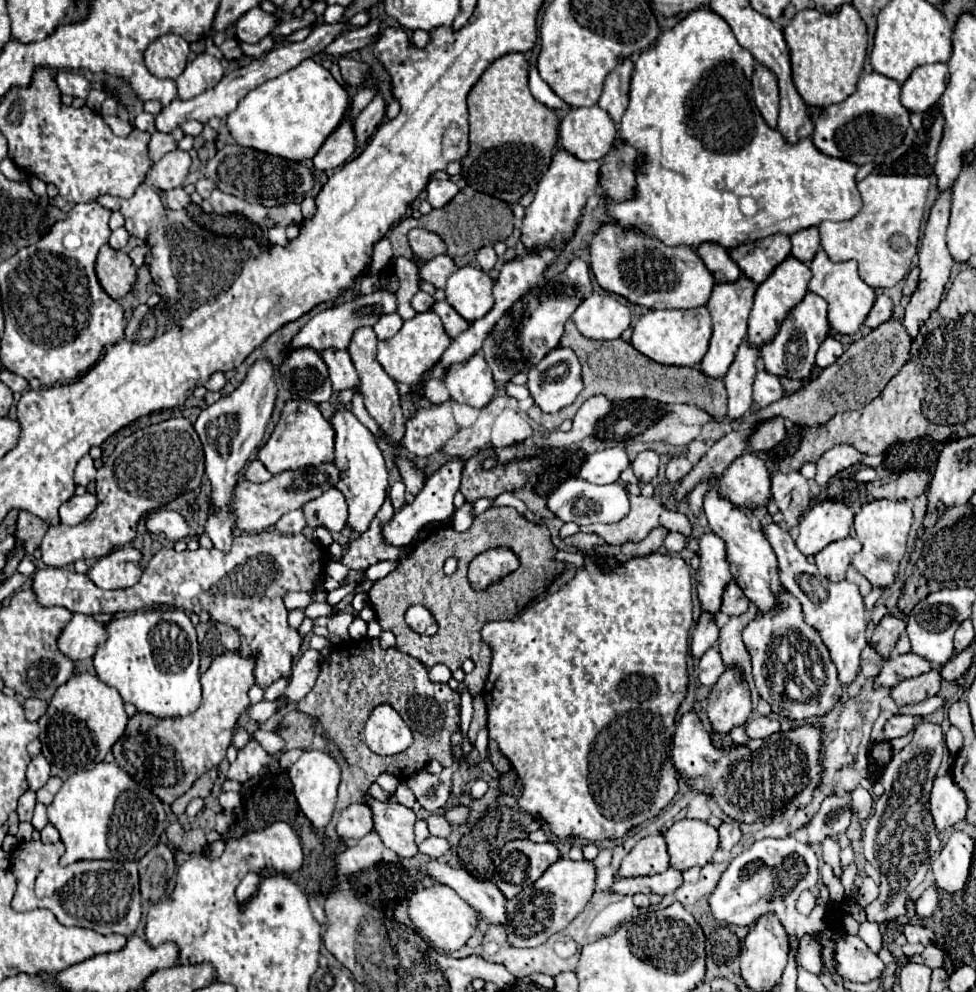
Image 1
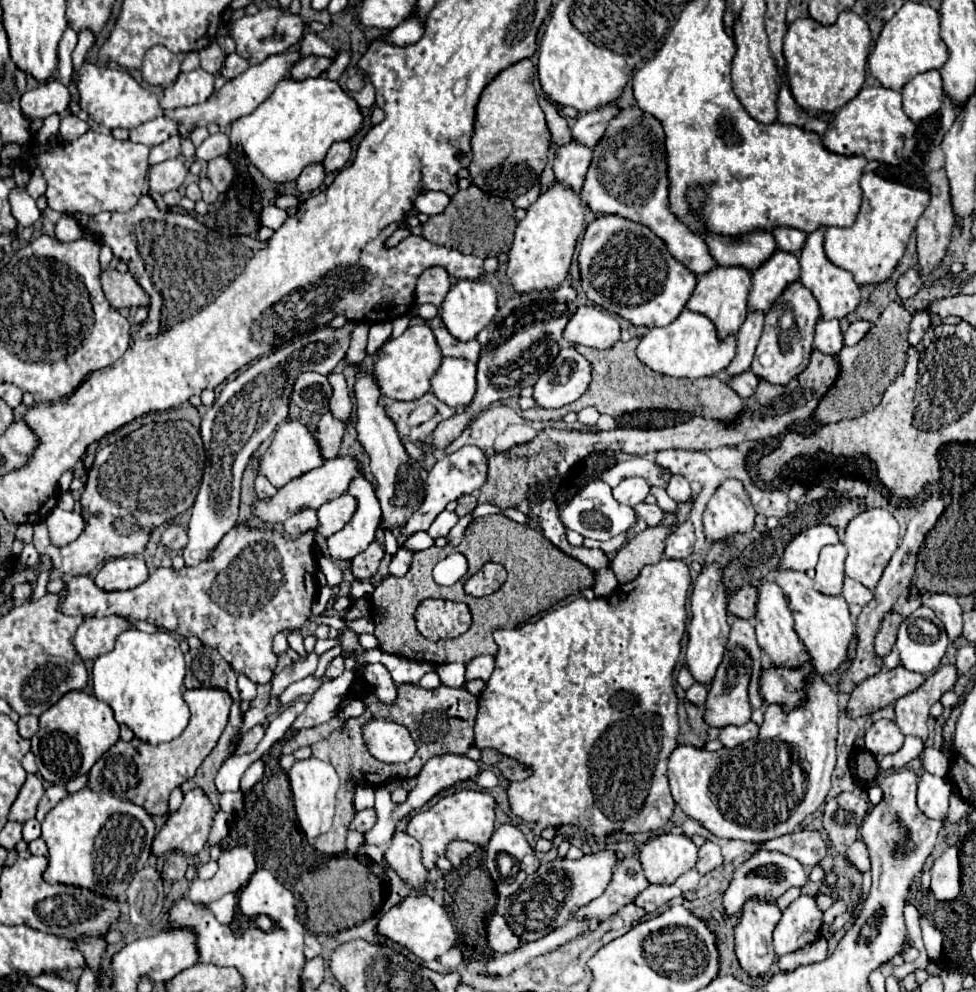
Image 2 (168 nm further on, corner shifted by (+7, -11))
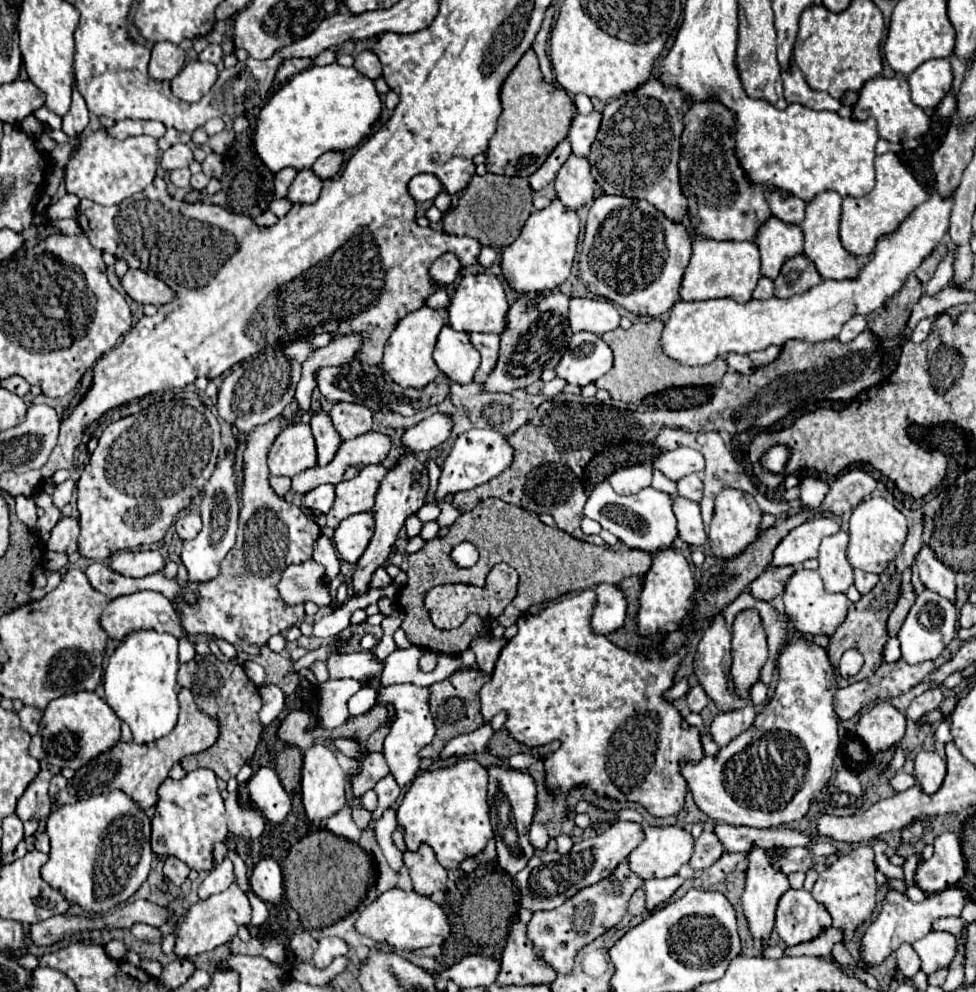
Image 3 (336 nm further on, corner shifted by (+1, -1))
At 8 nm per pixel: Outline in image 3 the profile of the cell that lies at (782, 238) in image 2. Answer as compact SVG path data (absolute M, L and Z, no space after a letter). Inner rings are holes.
M767 194L771 214L787 224L801 224L805 220L805 202L791 194Z

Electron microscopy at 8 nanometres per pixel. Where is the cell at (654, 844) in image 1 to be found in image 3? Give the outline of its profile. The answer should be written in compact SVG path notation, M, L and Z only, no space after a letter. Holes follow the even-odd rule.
M621 862L617 866L617 870L609 878L605 878L605 880L585 888L585 890L581 890L581 894L575 894L563 906L559 906L555 910L549 910L549 912L547 910L535 912L531 922L527 924L529 938L537 946L539 954L557 972L569 972L571 966L573 966L575 954L585 944L593 942L597 936L605 934L609 928L613 928L615 924L621 922L621 918L623 918L623 914L627 910L629 898L641 886L643 886L643 880L637 874L631 872L629 862Z

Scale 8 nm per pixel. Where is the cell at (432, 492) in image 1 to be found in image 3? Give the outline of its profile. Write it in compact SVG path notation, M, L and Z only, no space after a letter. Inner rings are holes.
M469 430L461 434L455 444L451 446L439 476L439 486L435 490L435 498L443 500L445 496L453 496L463 490L477 488L497 474L501 474L509 464L513 462L513 450L507 444L503 434L497 434L497 430Z

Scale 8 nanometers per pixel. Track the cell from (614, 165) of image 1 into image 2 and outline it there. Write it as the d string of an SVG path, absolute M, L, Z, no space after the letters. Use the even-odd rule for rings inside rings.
M635 106L621 108L619 116L611 120L607 132L593 150L581 198L597 214L617 214L649 226L667 244L667 250L691 272L705 274L715 266L703 236L691 232L691 228L671 212L665 136L663 126L655 116L647 116L647 112Z

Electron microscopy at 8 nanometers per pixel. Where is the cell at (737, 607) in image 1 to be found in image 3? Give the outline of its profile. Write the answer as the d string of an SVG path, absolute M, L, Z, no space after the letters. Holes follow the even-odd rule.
M767 568L761 576L757 576L751 584L749 590L753 594L753 598L763 600L763 602L771 602L773 598L777 598L779 594L783 594L785 582L787 578L793 574L793 568L781 568L781 582L779 582L779 574L775 568Z

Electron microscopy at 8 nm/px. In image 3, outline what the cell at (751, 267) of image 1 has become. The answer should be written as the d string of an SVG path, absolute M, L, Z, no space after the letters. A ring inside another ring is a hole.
M717 102L691 104L685 110L679 172L681 188L689 202L691 226L703 232L705 238L745 242L755 240L759 228L771 218L771 210L765 200L765 190L761 186L749 186L745 174L741 174L741 166L737 166L733 140L729 138L733 122L733 112Z

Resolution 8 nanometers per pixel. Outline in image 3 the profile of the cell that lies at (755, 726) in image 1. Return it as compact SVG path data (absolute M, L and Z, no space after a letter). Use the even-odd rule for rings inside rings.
M745 706L741 710L731 710L731 712L719 712L713 722L711 722L711 738L719 746L727 746L733 738L737 738L743 730L747 730L755 722L755 708Z

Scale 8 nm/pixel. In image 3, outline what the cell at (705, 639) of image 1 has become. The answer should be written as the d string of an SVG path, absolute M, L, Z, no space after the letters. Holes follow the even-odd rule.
M681 678L665 696L667 696L667 700L669 702L673 702L675 698L679 698L679 696L685 696L685 692L689 690L689 680L687 678Z

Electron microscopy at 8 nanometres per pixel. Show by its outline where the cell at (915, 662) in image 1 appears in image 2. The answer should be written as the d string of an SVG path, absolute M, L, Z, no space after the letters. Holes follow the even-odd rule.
M903 666L893 670L881 670L879 674L863 680L849 696L847 716L859 718L867 716L887 704L893 704L901 696L917 690L925 682L923 674L911 672Z

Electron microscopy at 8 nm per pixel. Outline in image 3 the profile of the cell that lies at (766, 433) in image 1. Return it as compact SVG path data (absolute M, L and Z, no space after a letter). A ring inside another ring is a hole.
M661 320L651 322L635 322L629 330L617 328L611 332L605 332L601 338L605 344L613 350L613 368L603 378L595 382L599 390L607 390L613 400L621 402L641 402L645 396L661 392L665 388L683 388L683 386L713 386L721 382L721 378L727 374L727 362L723 358L717 358L711 364L705 366L681 366L679 362L673 362L671 358L665 358L659 348L659 336L663 330Z

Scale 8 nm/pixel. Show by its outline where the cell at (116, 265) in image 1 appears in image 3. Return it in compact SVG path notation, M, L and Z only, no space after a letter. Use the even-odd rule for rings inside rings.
M129 268L127 274L121 278L121 286L139 304L161 306L173 300L173 290L169 290L169 286L165 286L159 278L149 276L143 270Z

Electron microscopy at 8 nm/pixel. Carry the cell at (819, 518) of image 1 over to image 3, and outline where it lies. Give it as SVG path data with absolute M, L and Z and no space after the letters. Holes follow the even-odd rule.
M821 516L807 520L779 542L771 566L801 566L805 560L817 558L819 542L835 532L839 532L839 524L833 518Z

